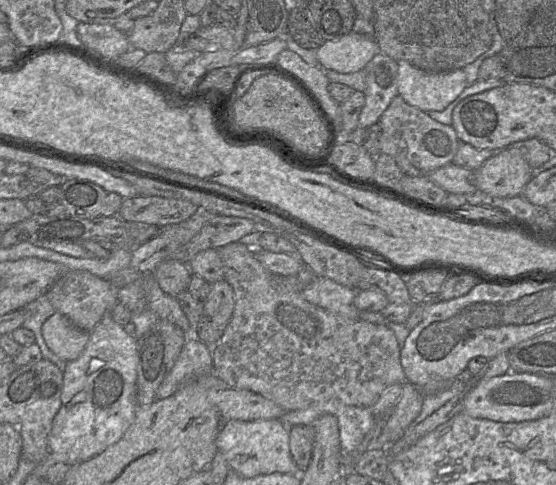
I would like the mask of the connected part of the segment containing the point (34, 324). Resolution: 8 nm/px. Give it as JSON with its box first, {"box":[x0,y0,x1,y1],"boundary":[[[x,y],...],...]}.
{"box":[21,293,67,373],"boundary":[[[48,293],[41,295],[21,309],[25,312],[25,321],[22,327],[34,333],[35,343],[39,346],[42,357],[54,363],[64,373],[67,362],[50,350],[42,334],[43,324],[56,312],[48,298]]]}

